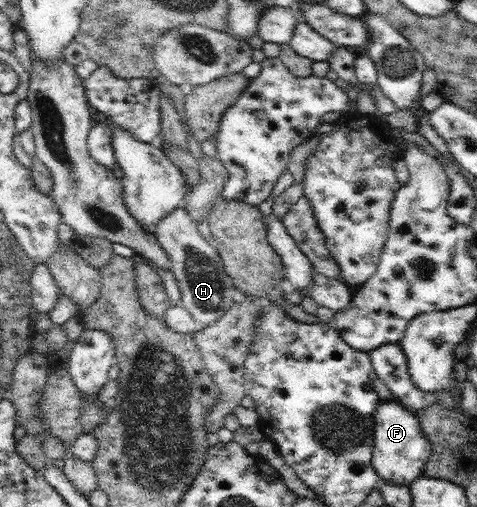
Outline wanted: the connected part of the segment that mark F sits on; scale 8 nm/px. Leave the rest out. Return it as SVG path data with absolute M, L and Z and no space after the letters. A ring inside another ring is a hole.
M380 399L373 413L373 426L372 466L380 479L410 486L416 477L422 477L424 465L432 453L432 448L417 416L409 412L399 401Z

